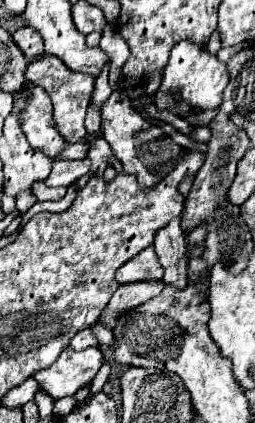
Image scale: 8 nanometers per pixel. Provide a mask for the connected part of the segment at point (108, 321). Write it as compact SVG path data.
M136 281L136 283L126 283L120 285L116 289L116 293L112 295L110 303L106 305L106 311L102 311L102 323L112 329L114 327L114 319L118 319L120 313L138 307L140 303L146 303L148 299L160 295L160 291L164 289L162 281Z

